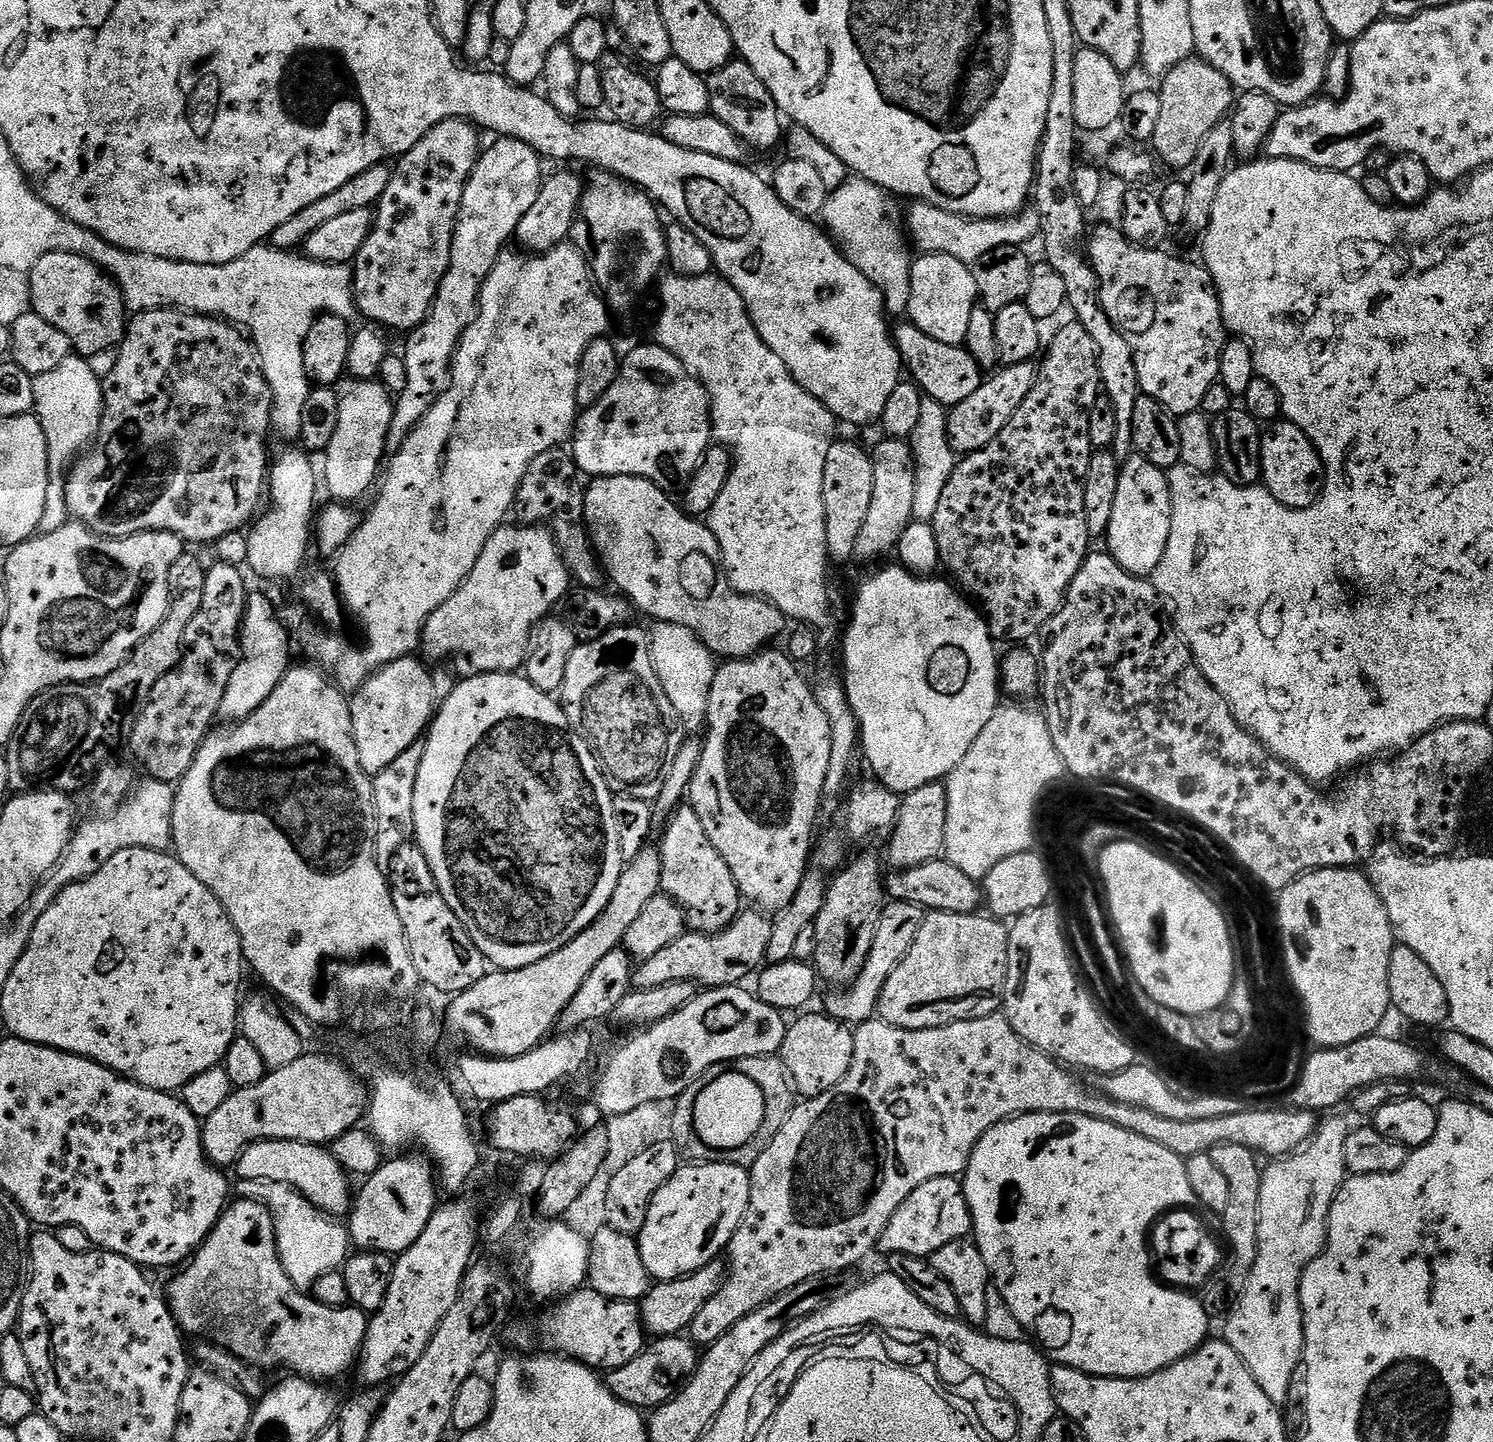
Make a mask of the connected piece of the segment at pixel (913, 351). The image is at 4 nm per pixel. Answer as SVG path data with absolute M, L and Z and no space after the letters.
M904 322L900 329L895 329L894 339L896 348L900 351L900 363L903 371L910 375L911 383L920 389L925 397L934 399L947 410L958 406L958 402L966 402L978 386L982 386L986 379L985 369L974 362L967 347L959 344L938 342L938 338L930 338L918 326L911 322Z

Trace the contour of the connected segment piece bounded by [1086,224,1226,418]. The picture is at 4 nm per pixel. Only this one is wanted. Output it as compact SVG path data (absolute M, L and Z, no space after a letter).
M1108 224L1094 229L1093 232L1091 229L1090 239L1086 244L1086 255L1092 261L1092 266L1096 269L1096 277L1100 283L1100 301L1102 306L1106 310L1108 317L1120 327L1120 333L1126 338L1126 342L1130 342L1130 350L1134 354L1134 366L1138 370L1138 382L1140 383L1141 393L1154 398L1162 406L1166 406L1168 412L1179 418L1191 412L1200 411L1202 398L1206 398L1206 390L1210 390L1210 386L1218 383L1220 378L1220 359L1226 343L1226 329L1224 327L1224 315L1220 309L1220 295L1216 293L1216 283L1212 280L1208 269L1204 267L1203 263L1196 262L1196 264L1191 264L1188 260L1179 260L1178 257L1171 256L1170 253L1164 251L1160 248L1137 248L1124 237L1119 227L1112 225L1111 228Z

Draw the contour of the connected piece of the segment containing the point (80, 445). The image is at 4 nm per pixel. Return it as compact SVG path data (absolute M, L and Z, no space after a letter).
M79 354L66 358L60 366L34 379L34 415L46 434L48 447L48 485L46 486L46 510L42 510L39 535L54 534L69 523L66 506L66 477L78 457L95 441L104 413L104 385L94 374L91 363Z

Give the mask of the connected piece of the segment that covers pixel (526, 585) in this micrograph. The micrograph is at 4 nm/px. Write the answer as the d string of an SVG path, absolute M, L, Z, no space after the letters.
M501 526L486 542L474 570L464 579L463 586L430 618L420 640L422 656L428 662L449 660L451 671L457 677L485 676L495 672L519 673L528 659L528 649L538 626L549 619L548 611L567 597L570 592L570 577L564 560L556 545L556 538L544 526Z

